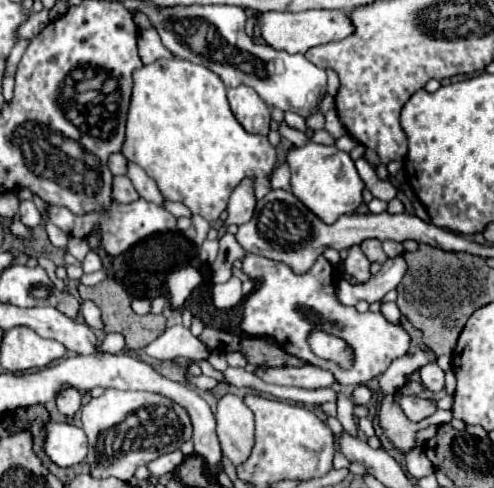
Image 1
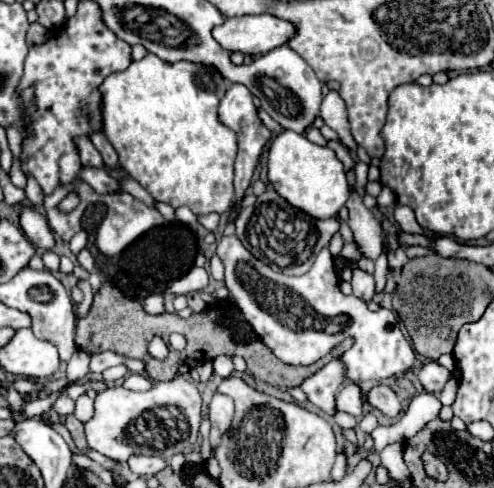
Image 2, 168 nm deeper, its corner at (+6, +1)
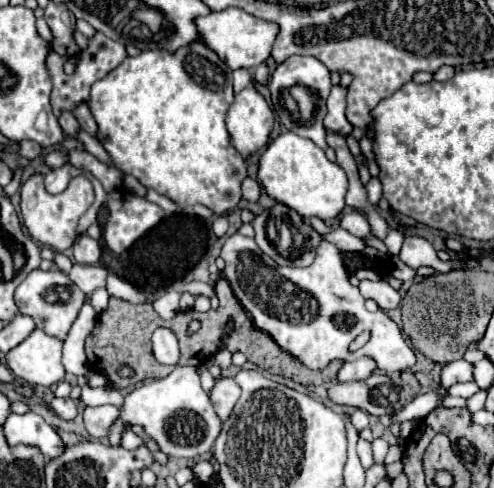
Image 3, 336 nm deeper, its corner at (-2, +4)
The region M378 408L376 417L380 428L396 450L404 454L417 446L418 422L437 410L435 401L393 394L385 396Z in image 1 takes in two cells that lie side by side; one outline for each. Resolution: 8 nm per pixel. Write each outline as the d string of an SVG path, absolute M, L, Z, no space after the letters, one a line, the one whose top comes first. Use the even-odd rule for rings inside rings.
M388 394L378 407L377 419L386 438L395 446L396 450L407 454L417 446L415 436L420 429L418 423L407 420L399 408L396 395Z
M396 395L403 416L414 423L430 417L437 410L436 402L418 396Z

